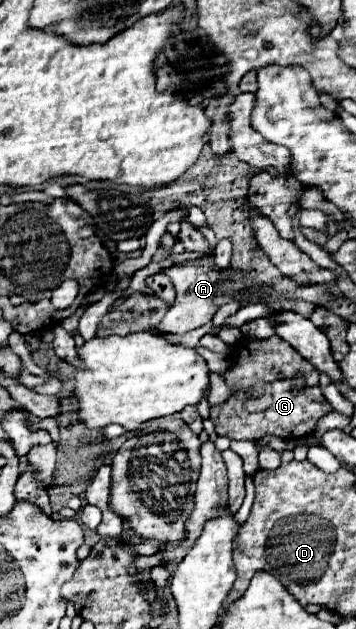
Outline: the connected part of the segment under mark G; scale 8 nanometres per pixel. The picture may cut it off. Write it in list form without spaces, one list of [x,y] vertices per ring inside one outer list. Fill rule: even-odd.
[[[278,335],[236,345],[232,363],[222,377],[232,393],[222,405],[210,407],[210,419],[216,425],[216,433],[230,439],[256,441],[264,435],[304,437],[314,431],[314,425],[322,415],[332,411],[318,387],[318,371]],[[242,397],[248,399],[242,401]]]

